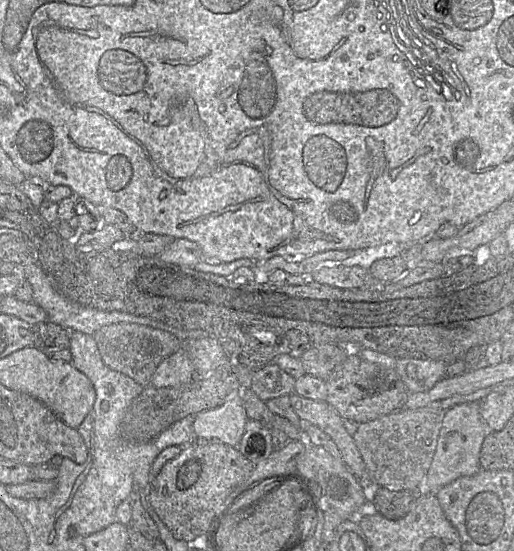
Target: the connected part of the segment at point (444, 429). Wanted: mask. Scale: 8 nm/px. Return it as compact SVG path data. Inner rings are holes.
M479 402L458 404L444 411L437 448L424 480L424 489L436 492L460 477L473 476L480 472L480 451L490 432L492 431L481 416Z

